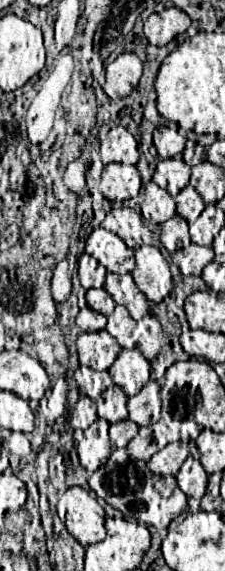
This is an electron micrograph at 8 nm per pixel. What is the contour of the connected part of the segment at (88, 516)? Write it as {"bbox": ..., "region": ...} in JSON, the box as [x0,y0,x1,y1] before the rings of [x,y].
{"bbox":[57,489,105,547],"region":[[[67,489],[58,500],[57,511],[65,511],[65,527],[83,547],[105,539],[105,511],[89,491]]]}

